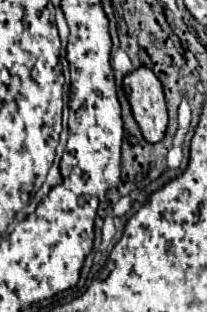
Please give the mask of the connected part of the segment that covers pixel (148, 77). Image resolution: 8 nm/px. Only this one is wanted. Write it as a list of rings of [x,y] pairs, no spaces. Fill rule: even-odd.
[[[140,67],[124,77],[124,91],[132,107],[132,115],[148,143],[162,141],[168,125],[162,83],[148,67]]]

